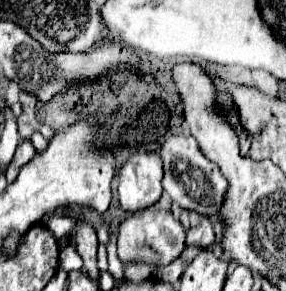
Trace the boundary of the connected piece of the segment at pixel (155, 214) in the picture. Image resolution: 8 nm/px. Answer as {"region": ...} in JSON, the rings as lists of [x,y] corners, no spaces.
{"region":[[[148,207],[144,211],[140,211],[140,213],[132,213],[128,219],[124,219],[120,223],[120,231],[118,231],[118,255],[120,255],[122,263],[126,263],[126,261],[146,261],[146,263],[150,263],[148,259],[142,259],[142,253],[140,253],[140,249],[148,245],[150,249],[154,249],[158,253],[158,265],[168,265],[168,263],[172,263],[182,253],[182,249],[184,249],[184,237],[186,237],[186,231],[180,225],[178,217],[174,217],[174,213],[170,213],[170,209]]]}

